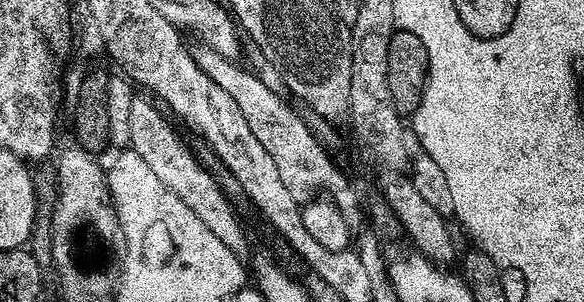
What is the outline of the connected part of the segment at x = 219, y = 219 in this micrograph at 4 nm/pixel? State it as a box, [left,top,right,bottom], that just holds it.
[128,95,246,255]

